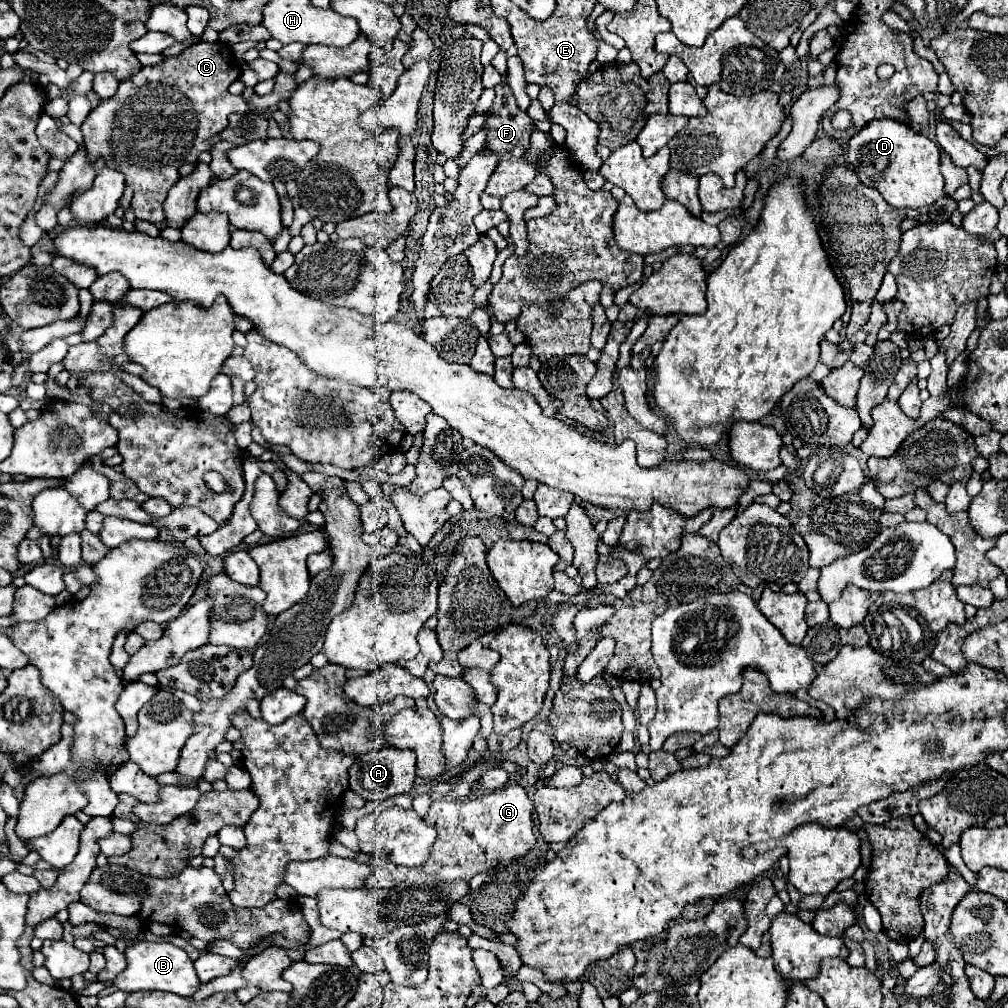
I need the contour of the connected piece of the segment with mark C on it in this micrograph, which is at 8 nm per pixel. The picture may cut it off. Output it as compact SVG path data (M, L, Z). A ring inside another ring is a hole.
M222 41L216 43L196 43L184 49L176 57L168 57L154 67L142 67L138 73L130 77L130 81L122 81L114 99L104 99L96 109L90 111L82 125L84 147L88 161L104 159L106 167L124 173L126 183L134 189L132 211L136 219L144 219L150 223L164 223L164 201L168 197L170 187L180 179L178 167L184 163L196 163L202 151L210 151L210 139L228 127L230 113L252 113L252 107L244 101L242 95L228 93L232 81L240 77L240 65L236 65L230 57L230 47Z

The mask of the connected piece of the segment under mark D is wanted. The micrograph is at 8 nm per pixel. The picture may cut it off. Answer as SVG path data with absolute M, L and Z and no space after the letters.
M878 119L866 123L862 131L850 137L846 149L850 169L858 179L880 191L892 207L924 207L944 197L944 179L940 173L940 147L920 133L908 131L902 121Z

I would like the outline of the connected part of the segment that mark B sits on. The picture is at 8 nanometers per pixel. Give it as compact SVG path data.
M138 941L126 949L126 959L128 959L126 971L122 971L114 979L114 985L124 993L142 991L142 989L156 989L156 991L176 993L180 997L192 997L200 987L194 965L192 965L190 957L186 955L186 951L182 951L180 947L176 947L168 941L156 941L156 943Z

